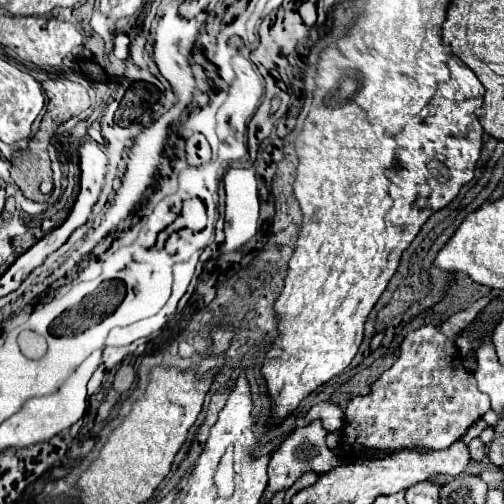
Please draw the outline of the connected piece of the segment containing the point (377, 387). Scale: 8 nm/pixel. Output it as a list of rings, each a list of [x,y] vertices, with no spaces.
[[[423,326],[411,334],[401,344],[401,356],[397,362],[385,370],[379,380],[371,386],[371,394],[355,396],[345,408],[343,440],[341,448],[389,448],[389,450],[445,450],[457,442],[467,428],[477,422],[489,410],[489,396],[477,388],[475,376],[461,364],[457,346],[445,338],[445,334],[435,326]]]

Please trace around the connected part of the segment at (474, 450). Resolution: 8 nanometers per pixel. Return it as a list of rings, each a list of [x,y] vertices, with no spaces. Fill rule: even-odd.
[[[475,438],[471,444],[469,444],[469,454],[471,454],[471,460],[475,462],[483,462],[485,460],[485,446],[479,438]]]

